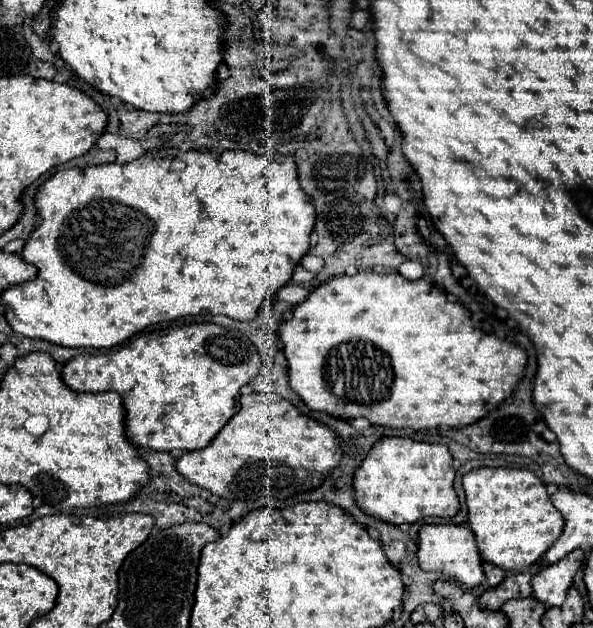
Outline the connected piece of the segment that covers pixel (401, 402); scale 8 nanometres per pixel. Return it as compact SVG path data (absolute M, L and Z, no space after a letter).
M358 271L356 275L338 275L326 283L322 283L320 287L316 287L306 301L298 303L294 307L294 317L288 321L282 321L278 325L278 335L280 341L284 343L284 355L288 361L288 377L290 377L290 387L292 391L296 391L296 395L304 401L304 405L312 411L324 411L330 415L336 415L340 419L352 421L356 417L366 417L370 423L374 425L384 425L384 427L412 427L416 431L426 431L426 429L436 429L436 427L464 427L470 423L476 423L478 419L482 419L484 415L488 415L488 411L482 409L490 409L490 405L502 403L512 389L518 385L518 381L524 375L524 367L526 367L526 351L508 341L500 341L495 334L488 335L482 329L476 329L470 321L470 313L468 309L464 309L458 303L450 303L444 295L444 291L440 291L436 285L428 283L426 279L420 281L408 281L404 279L400 273L366 273L366 271Z

